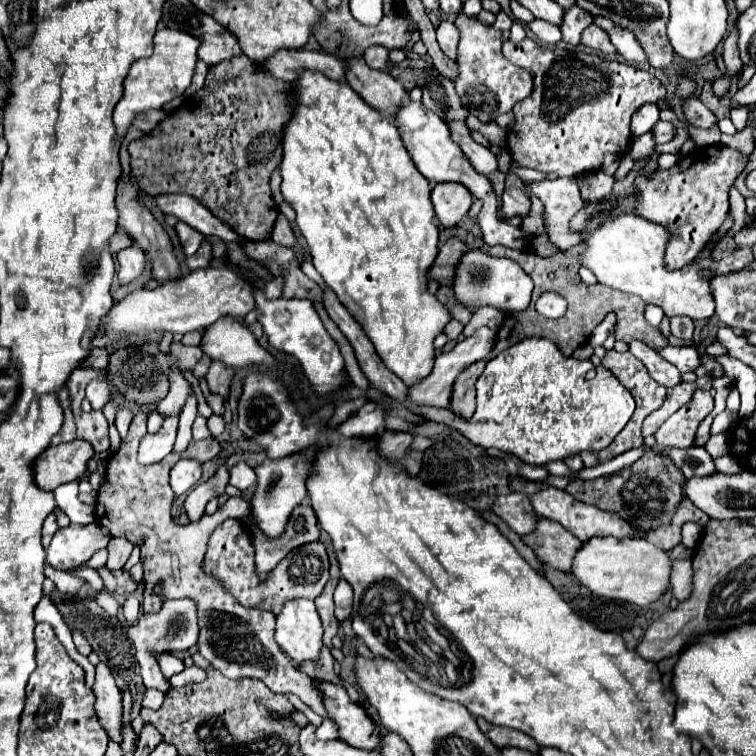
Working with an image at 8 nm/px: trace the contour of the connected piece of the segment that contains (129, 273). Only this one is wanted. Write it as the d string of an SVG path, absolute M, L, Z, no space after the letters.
M131 245L123 251L119 251L117 261L119 261L117 279L121 285L131 283L133 279L137 279L145 271L145 253L137 245Z

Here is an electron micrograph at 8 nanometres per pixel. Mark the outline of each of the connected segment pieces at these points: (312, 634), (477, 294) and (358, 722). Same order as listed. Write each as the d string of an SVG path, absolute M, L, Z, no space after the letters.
M293 599L277 615L275 639L295 663L317 661L323 647L323 625L311 599Z
M471 249L457 267L457 283L455 297L465 307L485 307L491 305L495 309L511 309L521 311L531 303L533 279L523 271L523 267L511 259L497 259L487 255L481 249Z
M315 683L323 691L323 701L327 707L329 717L339 725L339 735L345 743L367 749L379 751L381 737L375 737L375 723L367 715L367 711L359 703L351 703L345 689L333 683Z

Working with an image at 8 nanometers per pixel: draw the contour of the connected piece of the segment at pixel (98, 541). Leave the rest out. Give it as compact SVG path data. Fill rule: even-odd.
M91 523L91 525L69 525L67 529L59 529L49 545L49 551L47 551L47 561L57 567L57 569L71 569L71 567L77 567L81 563L87 563L91 559L91 555L97 551L97 549L103 549L107 547L111 535L107 529L101 529L101 525L97 523Z

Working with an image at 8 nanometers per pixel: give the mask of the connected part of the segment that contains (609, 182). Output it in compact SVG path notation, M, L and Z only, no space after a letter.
M603 171L587 175L583 181L579 181L579 191L583 201L599 201L599 197L609 197L613 189L613 177L605 175Z

